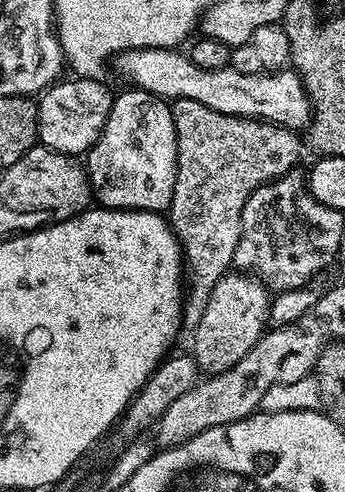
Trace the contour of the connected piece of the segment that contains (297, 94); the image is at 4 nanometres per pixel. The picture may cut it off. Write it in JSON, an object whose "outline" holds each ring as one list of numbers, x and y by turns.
{"outline":[[126,48,125,51,117,53,115,57,117,68,130,80,130,85,136,86,142,92,149,92,152,96,160,96,166,102,174,100,194,100,195,102,203,102,203,106,207,106,211,110,219,110,219,114,231,114,232,116,251,116,255,120,268,120,270,124,281,124,285,128,301,130,308,125,311,119,311,105,309,103,309,95,305,93,305,83,301,81,300,76,292,70,282,70,280,72,264,72,256,76,255,74,239,74,239,70,235,70,231,66,220,68,219,70,203,70,199,66,195,66,195,62,189,60,188,55,184,51,177,48]]}

